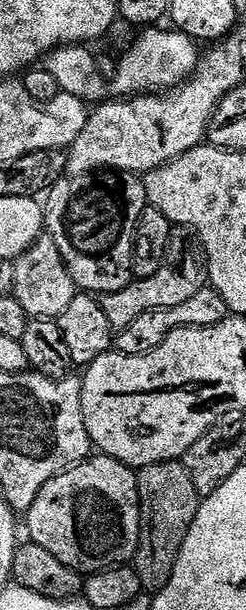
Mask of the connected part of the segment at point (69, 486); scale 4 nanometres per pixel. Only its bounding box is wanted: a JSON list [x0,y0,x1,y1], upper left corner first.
[25,458,141,573]

